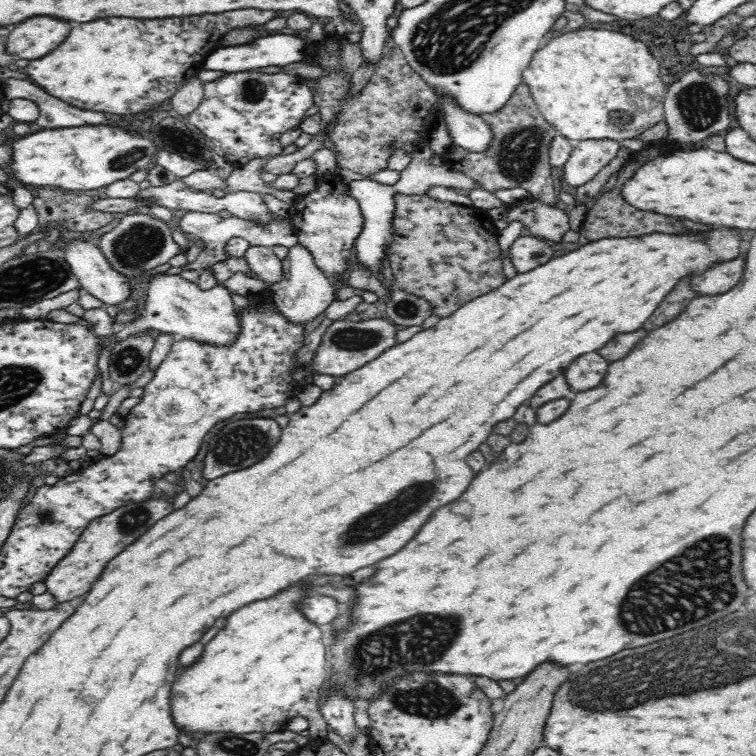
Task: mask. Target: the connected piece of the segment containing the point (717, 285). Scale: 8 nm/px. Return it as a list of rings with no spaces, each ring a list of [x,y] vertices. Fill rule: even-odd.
[[[738,256],[728,262],[720,262],[706,270],[700,276],[692,278],[692,288],[696,288],[698,294],[716,294],[716,292],[728,292],[728,288],[736,286],[744,274],[744,256]]]

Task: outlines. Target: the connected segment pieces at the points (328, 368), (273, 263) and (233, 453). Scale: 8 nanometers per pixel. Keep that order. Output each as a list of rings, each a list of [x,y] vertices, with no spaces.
[[[384,318],[363,321],[342,320],[334,321],[321,336],[321,343],[313,356],[309,370],[313,374],[329,374],[333,377],[344,376],[368,364],[382,352],[396,346],[396,332],[400,325],[390,323]]]
[[[250,246],[246,250],[246,263],[260,279],[266,283],[276,283],[282,280],[282,260],[270,247]]]
[[[255,417],[238,419],[224,426],[212,440],[210,440],[210,450],[204,460],[204,478],[212,480],[216,476],[224,476],[228,472],[236,472],[242,468],[248,468],[260,460],[264,460],[270,452],[270,448],[280,440],[280,426],[270,417]]]

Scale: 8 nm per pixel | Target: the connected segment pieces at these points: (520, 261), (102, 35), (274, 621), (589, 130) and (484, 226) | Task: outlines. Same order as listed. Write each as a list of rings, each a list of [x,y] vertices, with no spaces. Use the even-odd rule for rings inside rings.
[[[522,235],[513,242],[509,248],[508,256],[517,273],[530,272],[536,266],[542,266],[554,258],[556,248],[546,242],[546,240],[532,235]]]
[[[248,8],[232,10],[220,16],[190,16],[184,20],[96,20],[96,24],[76,24],[60,48],[44,56],[44,60],[31,60],[24,72],[44,94],[60,98],[76,108],[120,116],[148,115],[154,108],[168,106],[172,95],[184,86],[186,80],[192,78],[196,70],[202,70],[206,56],[218,48],[218,38],[222,38],[228,30],[250,24],[265,24],[276,16],[276,12]]]
[[[295,586],[288,588],[288,592],[280,592],[280,596],[274,596],[274,598],[268,598],[268,600],[260,600],[256,604],[248,604],[248,608],[240,608],[236,610],[232,616],[228,616],[228,622],[226,626],[214,636],[214,640],[210,640],[206,646],[204,646],[204,652],[200,656],[200,660],[188,668],[182,668],[180,674],[178,674],[178,680],[172,684],[172,700],[170,700],[170,708],[172,708],[172,716],[174,716],[174,724],[184,730],[184,732],[224,732],[248,734],[248,733],[272,733],[279,732],[286,729],[287,721],[294,716],[306,716],[310,720],[310,737],[316,739],[318,737],[324,739],[328,734],[328,726],[321,715],[321,711],[317,708],[317,693],[320,690],[322,682],[324,682],[324,676],[326,673],[326,660],[327,660],[327,646],[325,635],[322,630],[319,629],[314,623],[308,622],[308,619],[304,618],[304,615],[300,614],[300,611],[296,609],[296,602],[300,602],[302,598],[308,596],[305,593],[305,586]]]
[[[578,29],[577,31],[567,31],[548,37],[542,48],[535,52],[527,70],[523,72],[523,82],[529,86],[541,116],[554,129],[560,130],[561,134],[570,140],[571,143],[580,142],[581,140],[610,139],[618,142],[630,140],[630,138],[636,138],[638,134],[650,130],[660,120],[664,120],[664,104],[662,104],[662,100],[666,96],[666,84],[660,78],[660,64],[654,60],[654,56],[642,42],[638,42],[638,40],[626,36],[626,34],[610,31],[610,29]]]
[[[396,192],[392,196],[392,242],[389,244],[389,262],[394,284],[416,296],[427,298],[433,304],[433,314],[449,317],[463,304],[487,295],[507,281],[503,271],[503,255],[498,244],[499,232],[484,209],[457,205],[429,198],[428,195],[410,195]]]

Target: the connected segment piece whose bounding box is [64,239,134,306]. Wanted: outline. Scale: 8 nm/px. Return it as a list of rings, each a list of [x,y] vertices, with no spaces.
[[[74,239],[69,245],[64,253],[64,258],[71,266],[72,272],[77,276],[80,288],[90,292],[104,306],[111,304],[112,306],[119,306],[120,303],[126,303],[128,299],[131,299],[134,289],[130,283],[130,276],[120,272],[119,269],[112,268],[111,261],[103,255],[99,247],[90,241],[82,241],[82,239]]]

